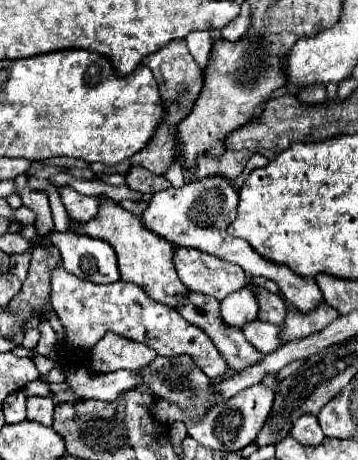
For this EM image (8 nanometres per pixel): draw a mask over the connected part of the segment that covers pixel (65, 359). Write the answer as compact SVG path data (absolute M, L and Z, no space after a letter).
M61 266L53 270L51 276L50 302L58 318L61 319L67 339L71 343L71 349L61 353L61 363L65 369L85 365L89 357L89 349L107 331L113 331L131 341L139 341L153 347L159 355L187 353L211 379L219 379L221 375L229 373L227 361L221 357L211 337L203 329L187 323L173 307L149 299L145 291L141 291L141 287L133 283L125 283L119 279L109 285L95 285L91 281L79 279Z

